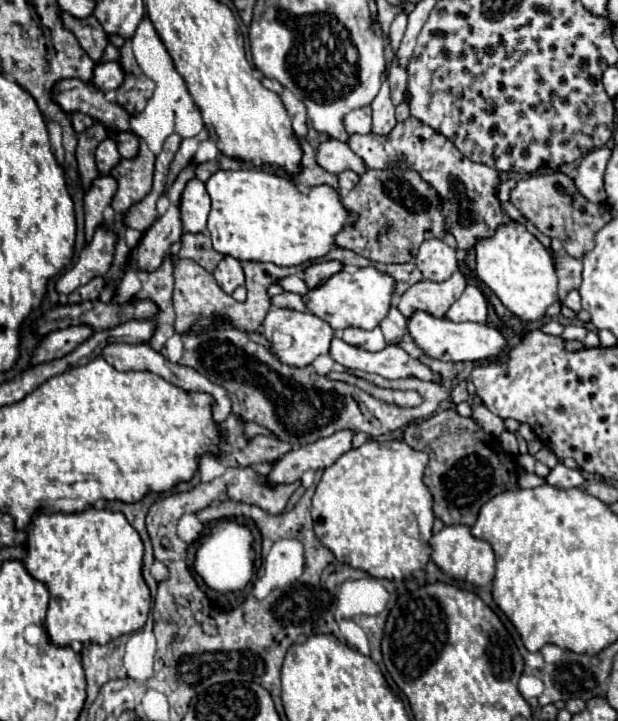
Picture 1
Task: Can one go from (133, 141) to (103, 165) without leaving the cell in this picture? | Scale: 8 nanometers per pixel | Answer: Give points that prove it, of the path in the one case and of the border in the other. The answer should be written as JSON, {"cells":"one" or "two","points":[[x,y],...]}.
{"cells":"two","points":[[113,136],[114,139],[117,141],[117,148],[119,149],[119,154],[121,154],[122,159]]}

